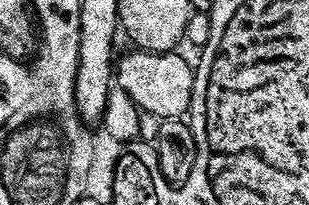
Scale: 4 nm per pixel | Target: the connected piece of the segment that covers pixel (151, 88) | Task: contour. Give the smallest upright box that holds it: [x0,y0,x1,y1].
[117,52,197,120]

